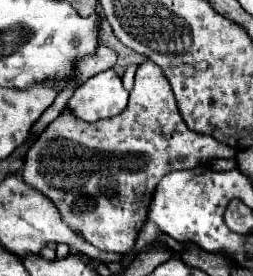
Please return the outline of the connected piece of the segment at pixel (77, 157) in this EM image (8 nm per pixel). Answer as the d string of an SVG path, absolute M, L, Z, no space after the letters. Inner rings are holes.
M146 62L140 64L136 70L136 82L130 92L130 102L122 114L110 120L88 124L78 120L78 116L64 108L60 116L46 126L46 130L26 152L22 178L28 186L32 186L56 204L62 222L70 226L70 230L78 230L78 234L84 236L84 240L88 240L90 244L94 244L98 250L132 252L136 236L146 222L154 188L162 180L162 176L178 168L196 168L198 164L204 164L212 158L234 156L234 148L224 146L212 136L196 134L186 126L172 94L172 86L166 80L164 72L154 62Z

